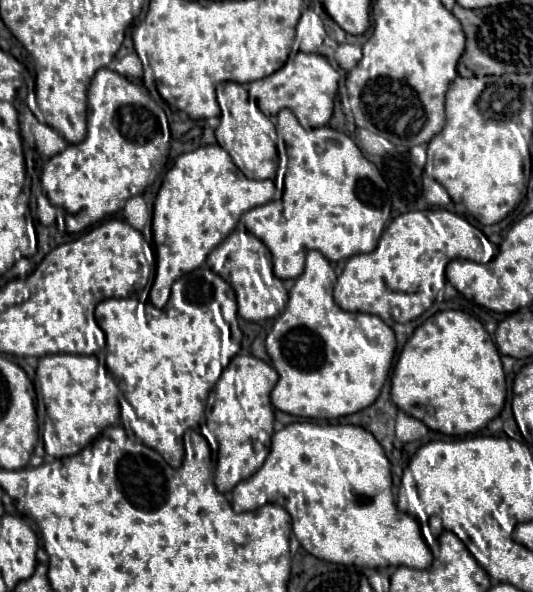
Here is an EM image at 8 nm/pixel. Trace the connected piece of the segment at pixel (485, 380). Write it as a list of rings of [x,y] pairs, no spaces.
[[[444,310],[436,312],[422,326],[414,330],[392,374],[392,402],[408,416],[422,420],[430,430],[446,436],[468,436],[486,428],[486,424],[500,414],[506,400],[506,380],[500,362],[500,352],[484,330],[484,326],[466,312]]]

